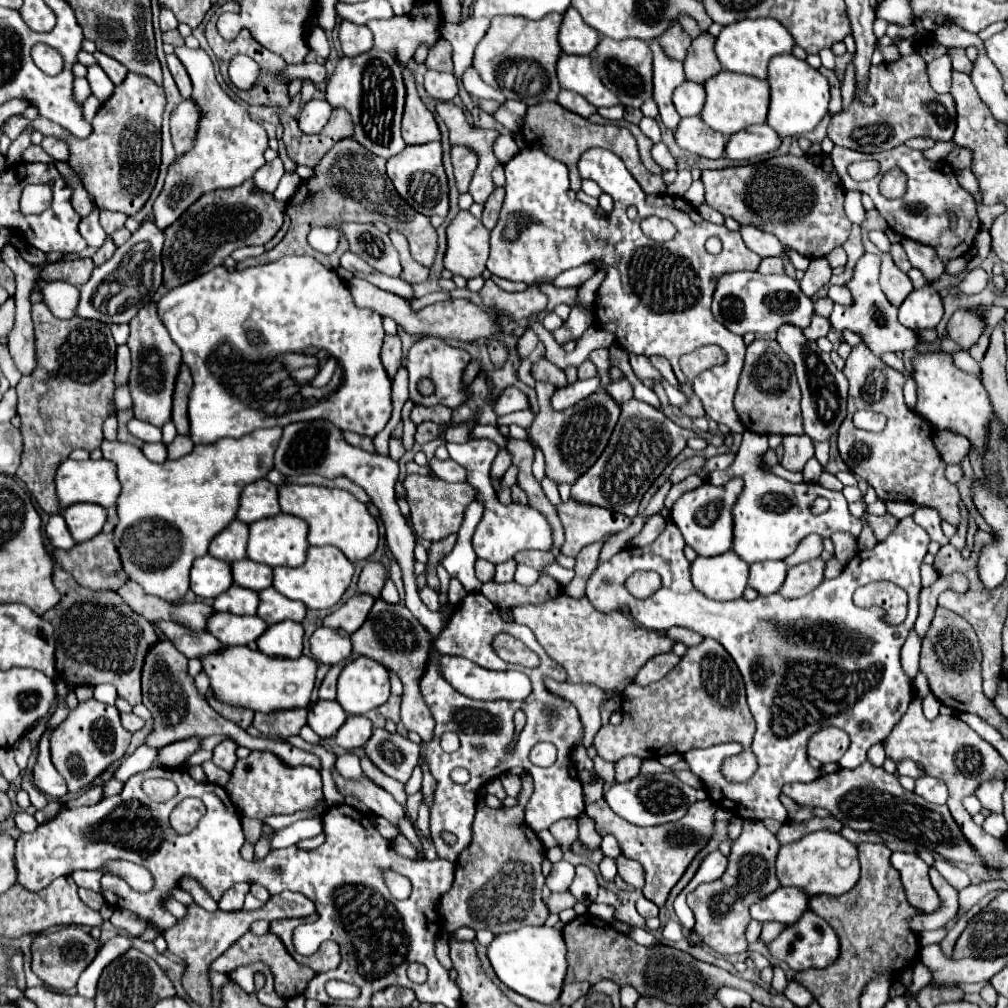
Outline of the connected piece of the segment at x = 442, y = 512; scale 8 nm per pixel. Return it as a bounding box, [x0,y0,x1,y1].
[403,476,475,540]

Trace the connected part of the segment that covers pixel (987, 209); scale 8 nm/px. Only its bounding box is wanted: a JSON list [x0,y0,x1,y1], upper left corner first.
[977,202,1006,230]

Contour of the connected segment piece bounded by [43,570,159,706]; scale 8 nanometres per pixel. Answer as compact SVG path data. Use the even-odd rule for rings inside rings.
M55 570L53 572L53 586L59 590L61 600L57 606L53 606L49 612L43 614L47 622L55 628L55 668L57 674L71 686L97 686L101 682L109 682L117 688L119 696L125 698L131 706L141 704L141 660L145 656L145 650L159 640L155 628L151 626L149 620L141 618L139 614L133 614L121 598L111 592L111 590L99 590L93 592L89 588L79 586L69 572L65 570Z

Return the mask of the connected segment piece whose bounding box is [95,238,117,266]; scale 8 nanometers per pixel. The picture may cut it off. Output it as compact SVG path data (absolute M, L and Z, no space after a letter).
M107 238L105 240L105 244L95 252L95 266L99 266L101 262L105 262L109 256L113 256L113 252L117 250L117 246L115 246L115 242L111 240L111 238Z

